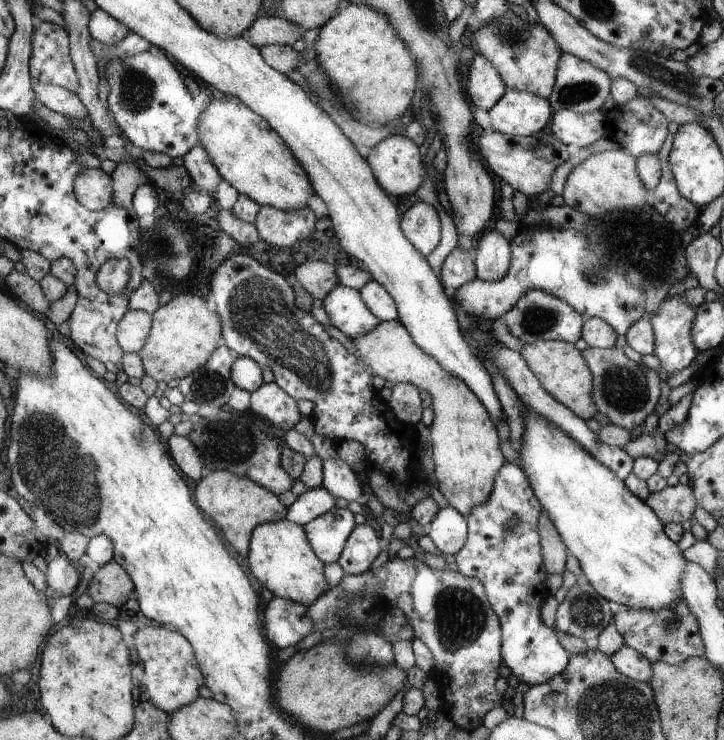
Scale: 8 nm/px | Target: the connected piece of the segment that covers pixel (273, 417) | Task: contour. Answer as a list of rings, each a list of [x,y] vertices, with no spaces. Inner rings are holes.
[[[275,383],[262,384],[251,393],[250,409],[253,415],[269,420],[281,429],[293,429],[300,421],[301,414],[296,400]]]

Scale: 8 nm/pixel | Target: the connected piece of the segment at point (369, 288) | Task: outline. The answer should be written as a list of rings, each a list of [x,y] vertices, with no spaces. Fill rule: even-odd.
[[[371,279],[359,289],[359,294],[372,315],[380,321],[399,319],[398,306],[396,306],[394,298],[378,281]]]

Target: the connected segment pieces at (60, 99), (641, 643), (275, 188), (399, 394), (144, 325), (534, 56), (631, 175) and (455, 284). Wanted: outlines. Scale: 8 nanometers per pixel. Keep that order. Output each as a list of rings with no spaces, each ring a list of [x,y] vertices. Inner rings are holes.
[[[31,78],[31,88],[35,98],[49,110],[68,118],[84,119],[88,112],[76,93],[66,88],[43,84]]]
[[[684,598],[675,608],[660,611],[640,611],[623,605],[614,606],[613,624],[623,637],[625,646],[636,650],[652,664],[661,661],[668,665],[678,665],[684,663],[684,660],[706,654],[698,621],[687,608]]]
[[[225,96],[212,101],[204,98],[204,101],[206,108],[199,120],[200,143],[211,156],[220,177],[261,208],[268,206],[284,211],[307,208],[308,198],[315,194],[310,176],[269,122],[247,108],[238,97]]]
[[[396,383],[392,388],[392,398],[387,404],[400,423],[413,427],[421,421],[424,409],[420,390],[411,383]]]
[[[129,311],[118,327],[118,342],[123,352],[138,353],[151,333],[154,318],[145,311]]]
[[[512,11],[506,12],[504,24],[491,22],[482,25],[474,32],[473,47],[498,69],[506,88],[536,93],[548,98],[554,91],[554,74],[558,74],[559,60],[563,57],[562,48],[549,30],[541,23],[533,23],[528,30],[522,30],[522,18],[510,18]]]
[[[623,149],[610,150],[601,154],[592,154],[580,162],[568,174],[562,192],[566,205],[590,217],[604,215],[614,209],[637,211],[647,206],[647,188],[638,174],[638,161]]]
[[[456,247],[440,268],[442,282],[450,290],[456,291],[460,286],[477,279],[475,267],[466,250]]]

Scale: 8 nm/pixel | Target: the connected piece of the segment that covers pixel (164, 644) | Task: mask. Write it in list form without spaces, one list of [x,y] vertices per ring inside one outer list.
[[[143,626],[134,634],[131,642],[139,667],[144,670],[142,689],[148,692],[148,698],[152,704],[156,704],[156,708],[160,708],[170,715],[199,698],[198,690],[205,685],[203,671],[199,667],[199,661],[196,660],[193,646],[190,646],[190,642],[182,633],[176,630],[166,630],[164,626]]]

